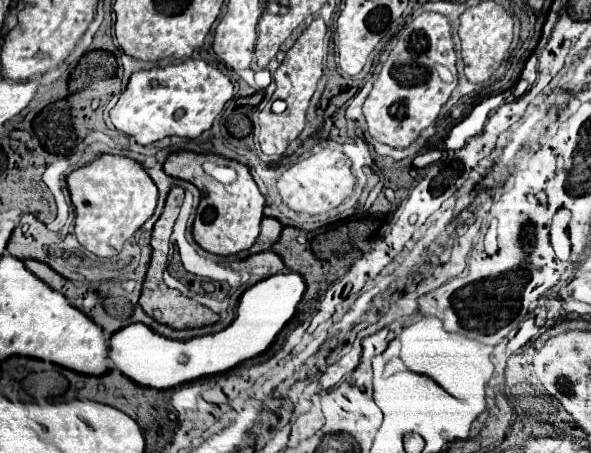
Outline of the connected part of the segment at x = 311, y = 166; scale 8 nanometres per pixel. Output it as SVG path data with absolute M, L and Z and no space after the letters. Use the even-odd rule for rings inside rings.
M324 147L312 157L288 167L278 179L278 191L290 209L316 215L338 207L352 193L354 181L356 179L350 171L350 159L340 149Z

